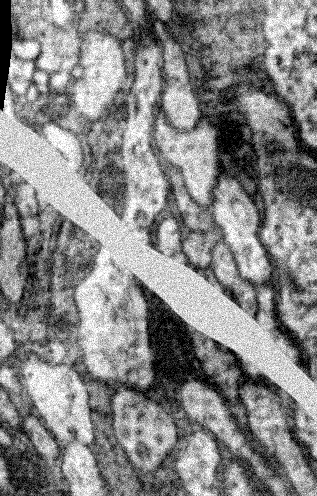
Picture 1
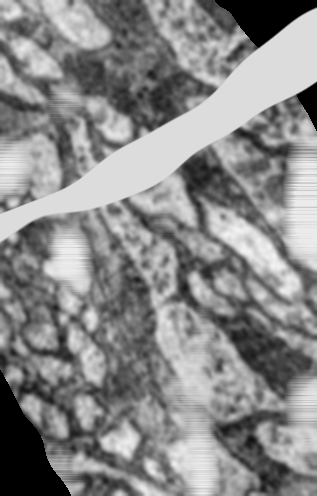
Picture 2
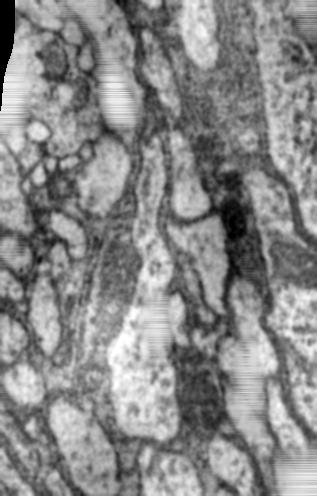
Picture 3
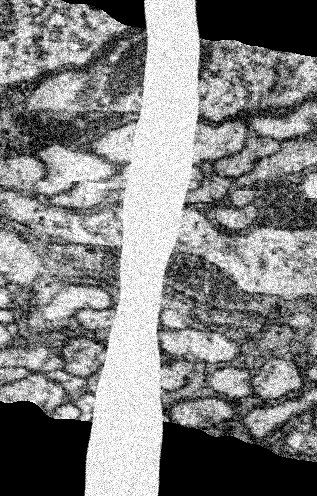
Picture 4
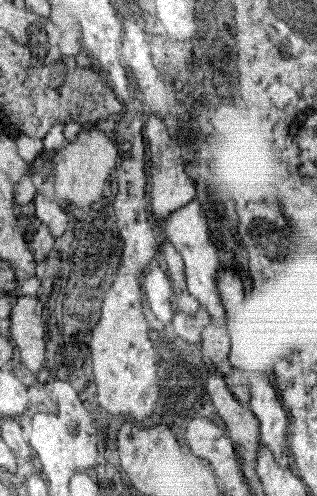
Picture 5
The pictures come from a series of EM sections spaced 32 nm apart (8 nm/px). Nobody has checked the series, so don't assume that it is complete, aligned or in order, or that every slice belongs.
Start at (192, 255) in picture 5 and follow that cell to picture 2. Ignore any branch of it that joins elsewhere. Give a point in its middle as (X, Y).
(170, 195)

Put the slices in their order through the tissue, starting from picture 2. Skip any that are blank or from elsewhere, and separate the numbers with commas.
2, 4, 1, 3, 5

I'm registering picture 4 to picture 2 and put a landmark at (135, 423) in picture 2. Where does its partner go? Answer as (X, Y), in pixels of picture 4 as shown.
(281, 355)

